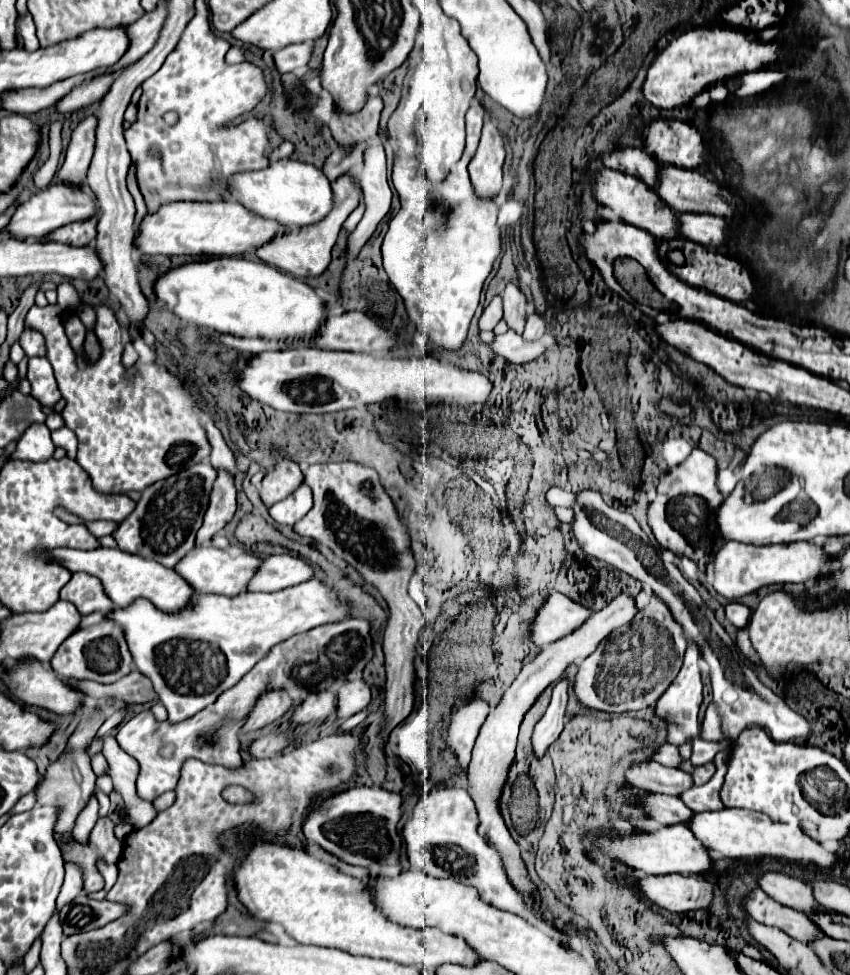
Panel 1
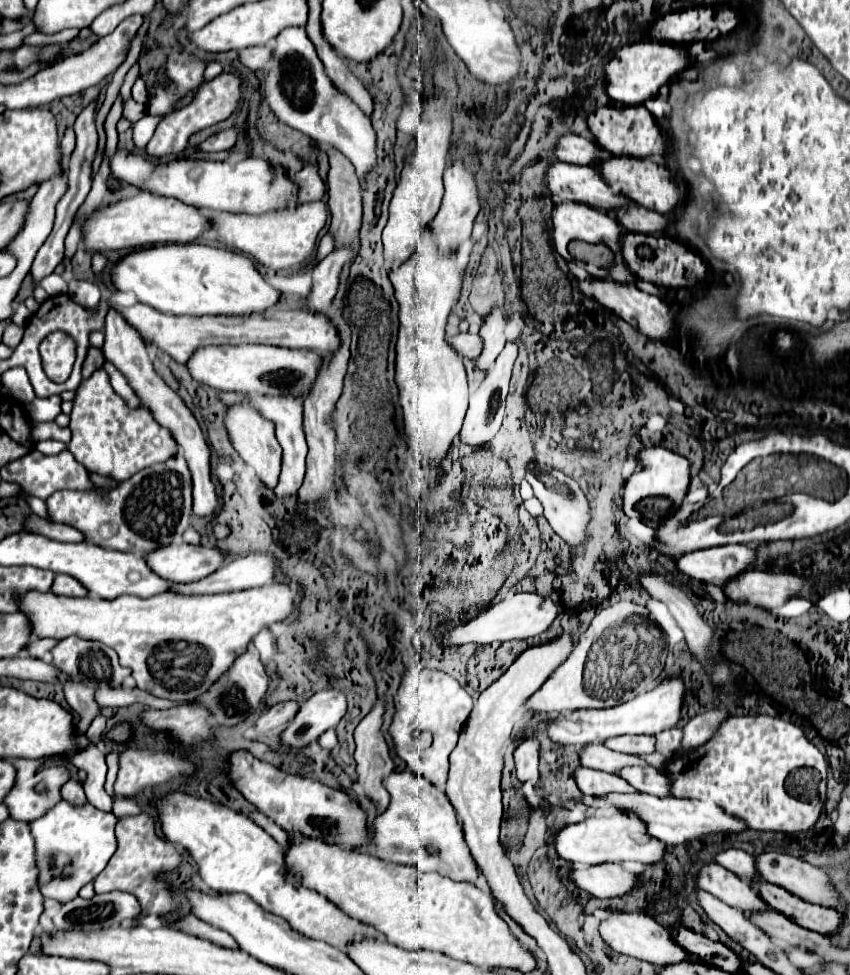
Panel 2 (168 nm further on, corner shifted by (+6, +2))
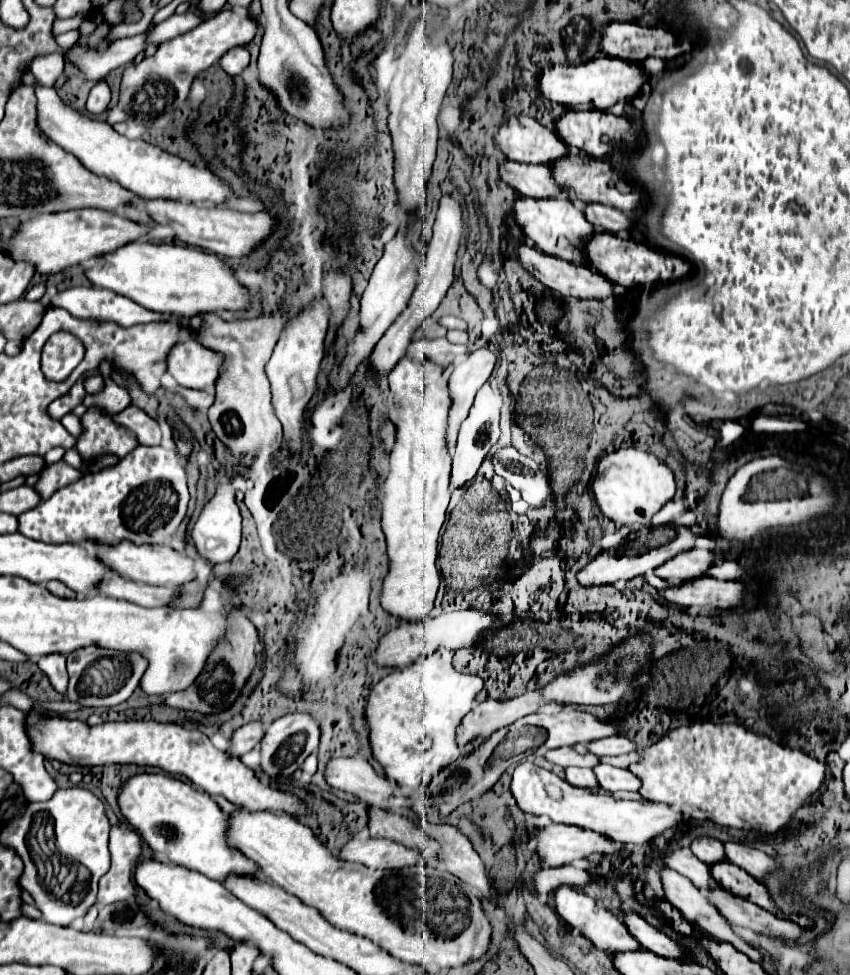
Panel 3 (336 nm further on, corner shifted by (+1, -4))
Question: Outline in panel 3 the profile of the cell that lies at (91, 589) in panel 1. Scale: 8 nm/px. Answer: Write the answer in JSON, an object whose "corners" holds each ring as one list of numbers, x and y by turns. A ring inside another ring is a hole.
{"corners":[[49,581,49,583,47,583,47,589,49,589,53,595,57,595,57,597,67,597,67,599,77,597,75,591,71,591,67,585,63,585,63,583,59,583,59,581]]}

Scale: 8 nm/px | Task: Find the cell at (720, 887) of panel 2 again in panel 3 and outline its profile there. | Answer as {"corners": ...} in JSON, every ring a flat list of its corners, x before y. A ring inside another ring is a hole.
{"corners":[[681,847,681,849,675,849,675,851,667,851,663,855,663,863,671,869,675,869,677,873,685,875,695,887,707,891,709,887,717,885,715,881,711,881,711,875,707,873,707,863,699,861,691,849,687,847]]}

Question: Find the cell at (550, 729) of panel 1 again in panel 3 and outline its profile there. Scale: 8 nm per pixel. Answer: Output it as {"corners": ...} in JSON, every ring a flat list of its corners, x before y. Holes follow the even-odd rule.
{"corners":[[529,761,515,767,511,793,523,813,533,813,537,817,547,815,553,823,591,829,599,835,605,835,607,839,615,839,617,843,645,845,647,841,661,835,665,829,677,827,677,823,683,821,683,815,679,815,679,811,675,811,673,807,667,807,663,803,651,803,639,793,609,793,601,787,573,787,565,779,559,779,551,771,545,771]]}

